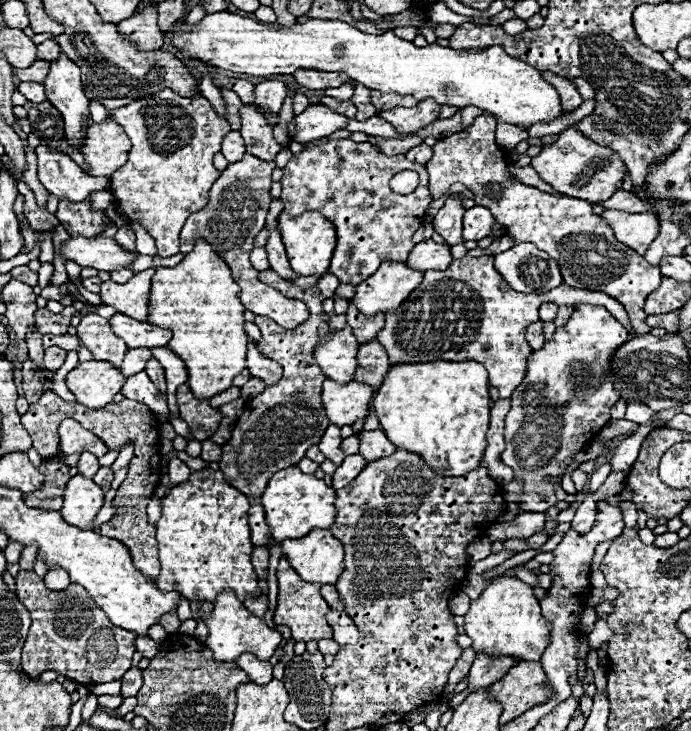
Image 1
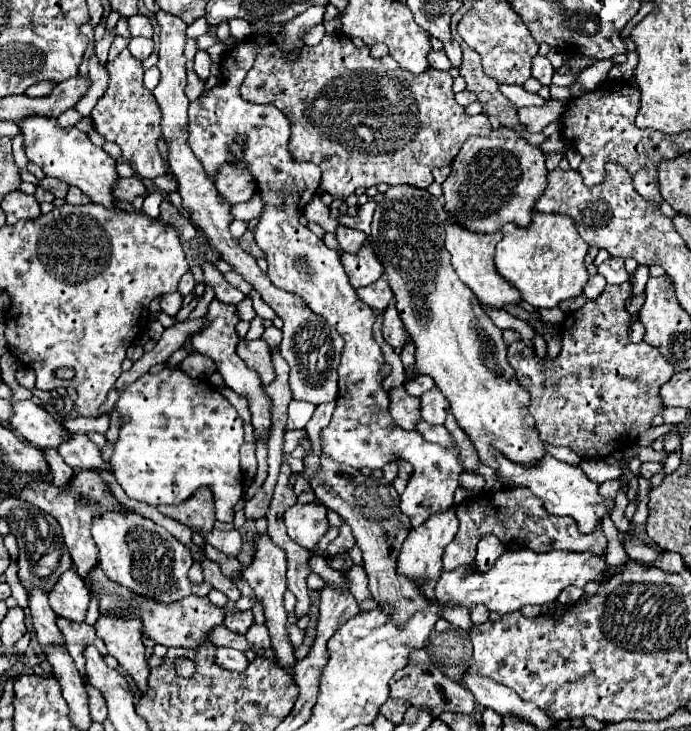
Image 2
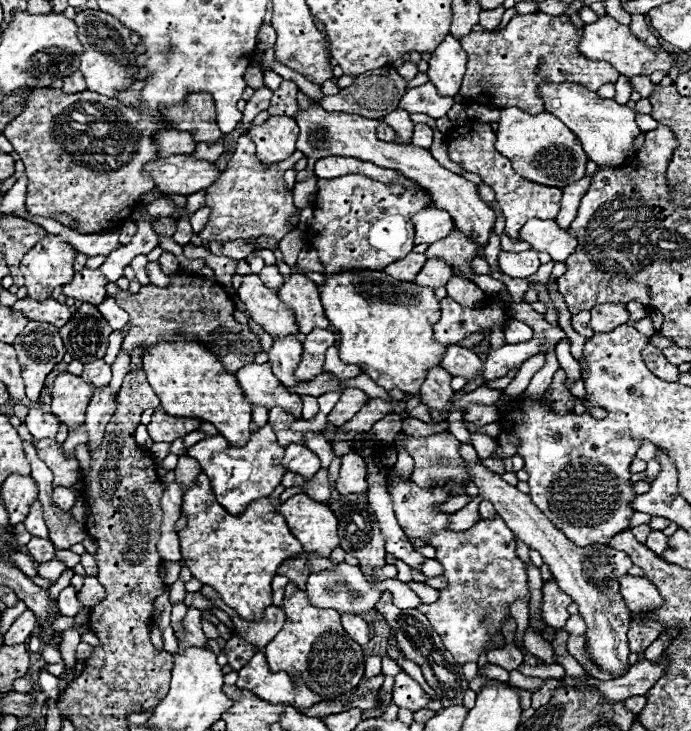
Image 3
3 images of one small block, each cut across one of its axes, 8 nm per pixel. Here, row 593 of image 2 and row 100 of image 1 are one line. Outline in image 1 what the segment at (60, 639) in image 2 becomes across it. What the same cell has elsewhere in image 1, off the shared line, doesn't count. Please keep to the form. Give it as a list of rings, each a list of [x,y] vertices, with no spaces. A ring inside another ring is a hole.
[[[20,82],[20,84],[18,84],[18,90],[20,90],[30,102],[44,102],[44,100],[46,100],[46,94],[44,94],[42,84],[36,84],[36,82]]]

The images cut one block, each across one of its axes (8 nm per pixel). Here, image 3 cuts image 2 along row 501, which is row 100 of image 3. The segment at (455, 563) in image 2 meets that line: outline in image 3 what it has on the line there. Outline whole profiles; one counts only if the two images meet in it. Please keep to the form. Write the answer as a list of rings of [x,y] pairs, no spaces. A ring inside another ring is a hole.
[[[526,14],[514,16],[508,26],[500,32],[486,32],[482,26],[460,38],[462,48],[468,52],[466,74],[462,80],[460,94],[466,104],[484,104],[496,108],[518,106],[524,112],[538,114],[544,112],[542,100],[538,96],[538,82],[576,82],[588,90],[598,90],[602,84],[616,82],[618,72],[608,62],[588,60],[580,56],[576,44],[582,30],[574,28],[568,16],[550,14]]]

